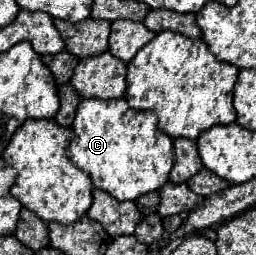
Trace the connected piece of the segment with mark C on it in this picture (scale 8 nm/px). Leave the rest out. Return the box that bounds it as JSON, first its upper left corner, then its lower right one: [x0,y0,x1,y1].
[67,97,175,201]

